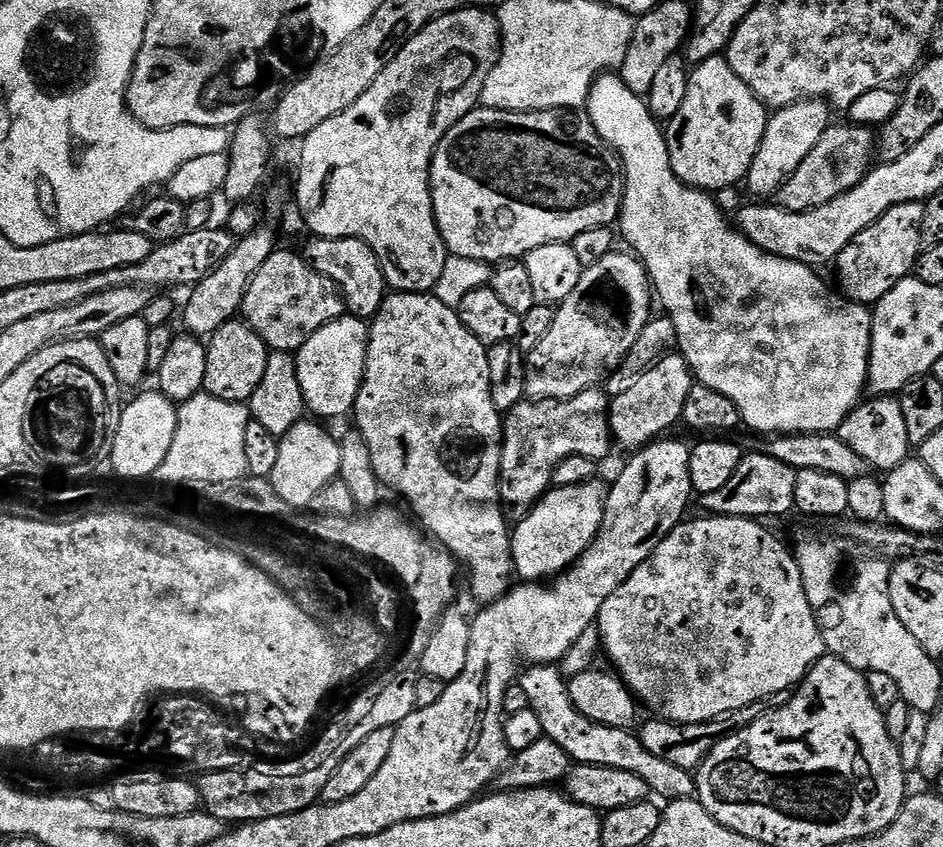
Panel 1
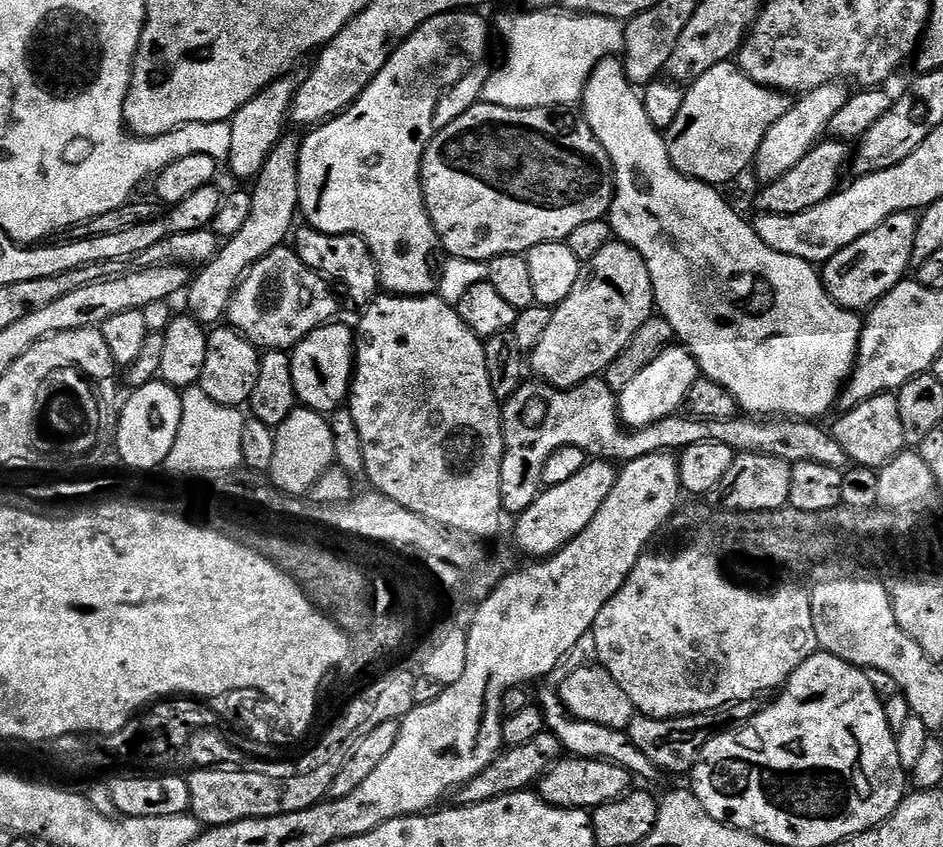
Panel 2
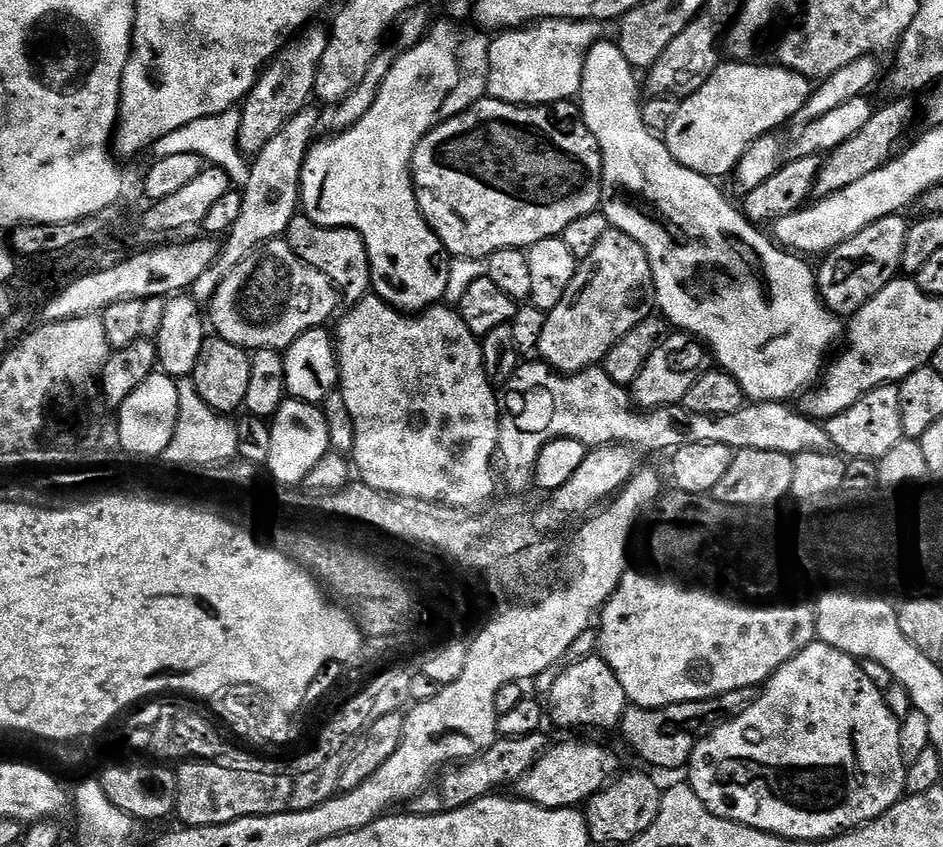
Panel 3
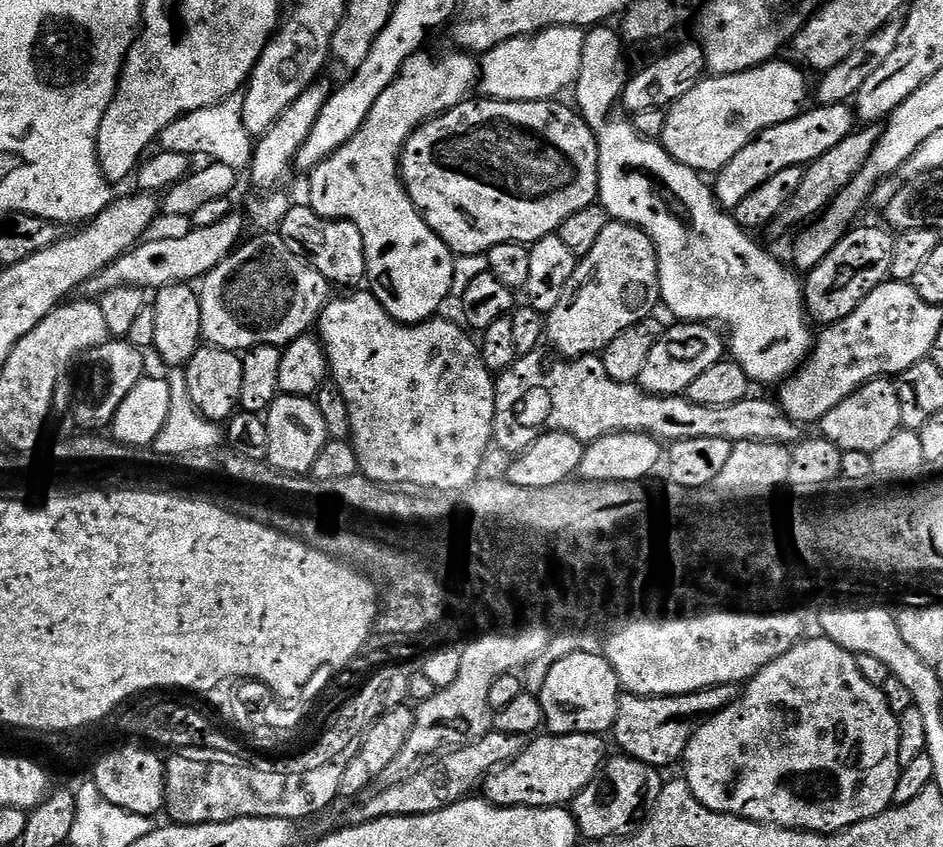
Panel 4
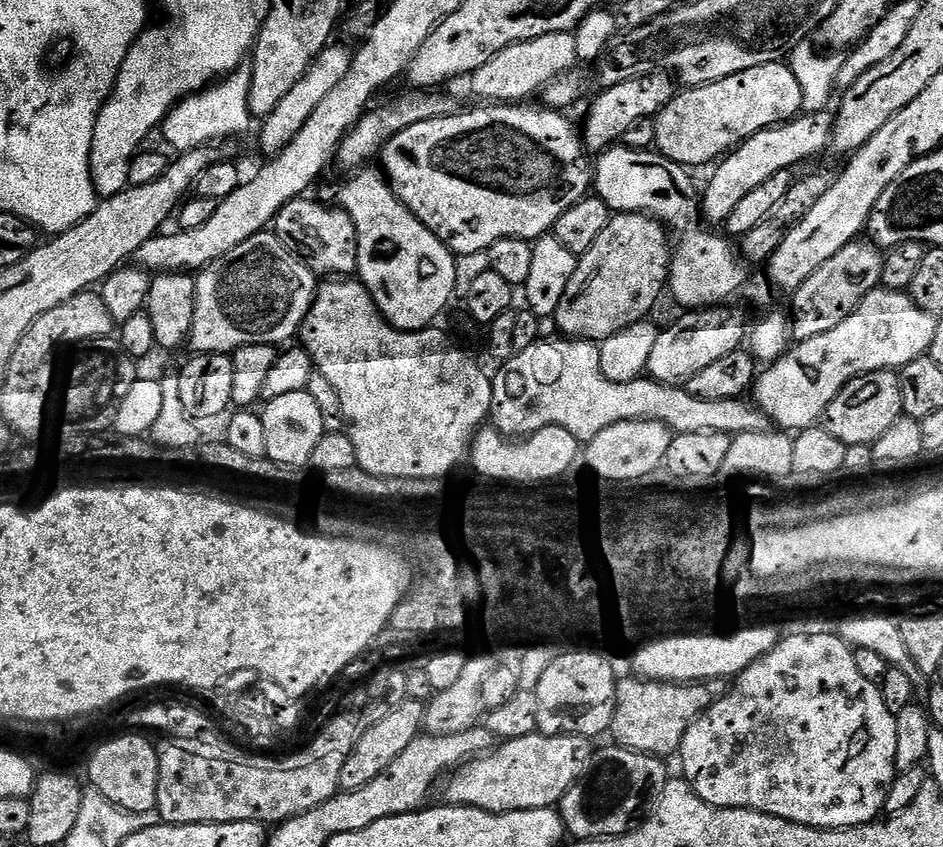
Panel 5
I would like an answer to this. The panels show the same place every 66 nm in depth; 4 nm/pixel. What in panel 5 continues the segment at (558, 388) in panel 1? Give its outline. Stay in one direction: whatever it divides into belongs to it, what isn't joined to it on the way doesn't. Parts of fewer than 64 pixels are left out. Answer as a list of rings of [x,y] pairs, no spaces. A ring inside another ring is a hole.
[[[617,212],[611,217],[606,226],[606,230],[602,230],[602,234],[598,234],[598,238],[594,241],[594,246],[590,246],[590,250],[586,250],[576,261],[576,269],[574,270],[574,278],[570,278],[570,286],[566,286],[566,294],[562,294],[562,302],[558,302],[558,310],[554,317],[554,323],[557,324],[559,331],[565,337],[575,338],[577,340],[590,340],[599,342],[610,338],[614,334],[618,334],[618,330],[622,330],[626,326],[630,326],[634,322],[651,317],[653,314],[652,307],[660,300],[660,295],[665,295],[666,285],[670,280],[670,265],[672,263],[673,249],[668,248],[668,236],[670,232],[667,227],[659,220],[653,220],[651,216],[644,215],[643,212]]]

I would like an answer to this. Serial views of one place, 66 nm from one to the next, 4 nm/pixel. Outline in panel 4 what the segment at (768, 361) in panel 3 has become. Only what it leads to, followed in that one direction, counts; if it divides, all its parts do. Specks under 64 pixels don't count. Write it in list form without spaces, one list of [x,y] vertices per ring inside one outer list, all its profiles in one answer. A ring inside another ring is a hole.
[[[593,26],[585,31],[580,77],[574,85],[574,92],[580,95],[578,111],[596,136],[600,175],[598,202],[612,220],[642,229],[656,243],[663,307],[668,307],[680,322],[711,322],[725,329],[728,327],[732,331],[732,337],[729,335],[726,340],[731,359],[737,360],[757,385],[779,385],[808,359],[814,347],[814,332],[808,329],[810,320],[804,306],[801,277],[796,277],[791,267],[784,268],[782,261],[775,260],[762,245],[752,241],[753,237],[738,226],[735,215],[716,203],[715,191],[704,185],[705,177],[701,173],[679,164],[664,149],[663,143],[642,138],[627,119],[608,120],[612,107],[621,103],[626,83],[625,45],[619,31],[608,27],[612,26]]]

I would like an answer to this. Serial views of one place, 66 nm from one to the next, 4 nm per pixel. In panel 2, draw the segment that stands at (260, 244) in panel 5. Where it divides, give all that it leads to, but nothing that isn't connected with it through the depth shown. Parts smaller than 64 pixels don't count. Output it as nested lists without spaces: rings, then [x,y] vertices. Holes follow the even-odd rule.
[[[281,246],[266,254],[266,258],[257,262],[240,279],[240,285],[230,298],[226,320],[261,350],[291,350],[302,338],[306,338],[314,329],[321,328],[335,317],[332,315],[336,312],[336,296],[332,291],[333,285],[304,265],[291,247]]]

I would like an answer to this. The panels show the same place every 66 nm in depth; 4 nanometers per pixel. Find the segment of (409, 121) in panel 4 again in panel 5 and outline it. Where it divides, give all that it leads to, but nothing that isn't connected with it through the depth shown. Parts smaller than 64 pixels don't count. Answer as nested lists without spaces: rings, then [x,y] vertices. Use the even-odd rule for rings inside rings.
[[[360,170],[355,174],[349,175],[352,177],[341,186],[340,200],[338,200],[339,207],[344,208],[346,214],[350,214],[350,218],[354,218],[354,226],[358,234],[358,266],[356,267],[358,279],[361,284],[366,286],[366,290],[374,298],[376,309],[384,315],[384,319],[387,320],[392,327],[400,328],[404,332],[421,332],[423,328],[437,323],[436,319],[443,314],[444,307],[446,307],[451,300],[454,300],[456,296],[456,256],[393,194],[392,185],[388,183],[387,179],[385,179],[379,171],[377,171],[378,173],[368,171],[369,170]]]

